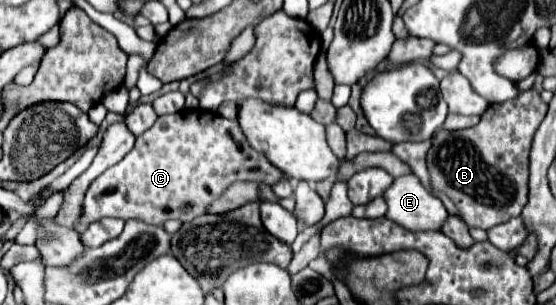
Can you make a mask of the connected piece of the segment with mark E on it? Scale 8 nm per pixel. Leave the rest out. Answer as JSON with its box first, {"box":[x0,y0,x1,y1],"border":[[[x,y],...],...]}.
{"box":[383,174,447,230],"border":[[[415,174],[395,178],[383,198],[389,206],[385,216],[407,230],[441,230],[447,218],[443,202]]]}

